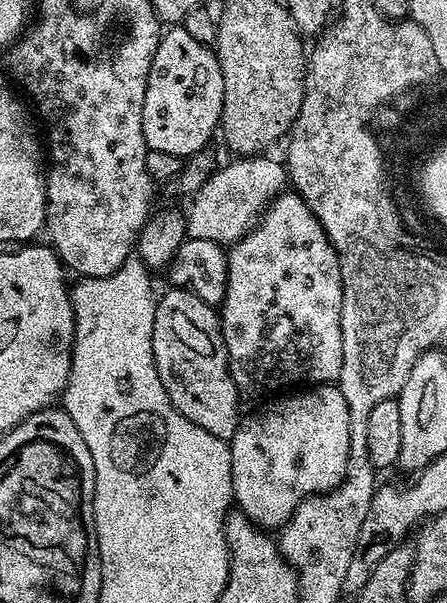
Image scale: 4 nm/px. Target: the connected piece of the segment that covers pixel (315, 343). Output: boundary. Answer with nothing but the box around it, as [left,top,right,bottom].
[220,190,344,397]

